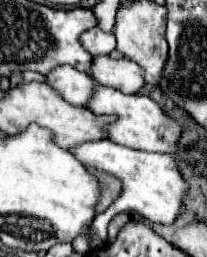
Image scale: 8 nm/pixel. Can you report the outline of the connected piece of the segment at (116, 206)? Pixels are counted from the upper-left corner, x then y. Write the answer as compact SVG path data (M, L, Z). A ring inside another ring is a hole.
M97 140L97 142L83 142L71 150L71 154L85 164L87 168L103 170L121 180L121 192L115 202L93 220L93 234L99 240L107 240L107 226L111 218L119 212L139 212L151 222L171 224L181 208L181 198L187 190L185 180L177 170L177 162L171 154L147 154L141 150L131 150L127 146L115 144L111 140Z

